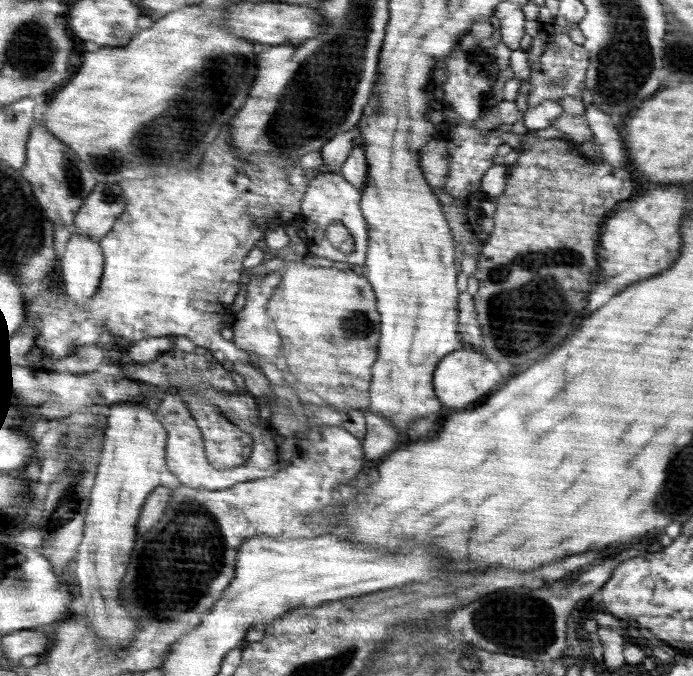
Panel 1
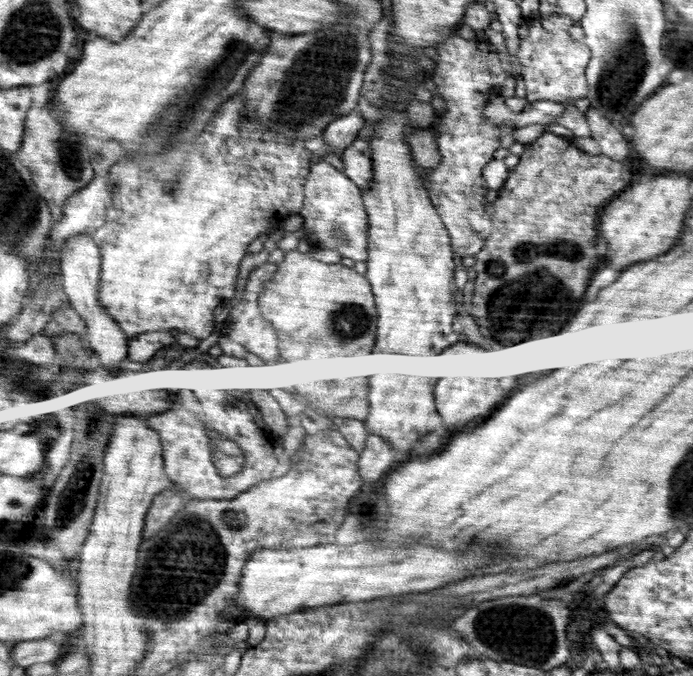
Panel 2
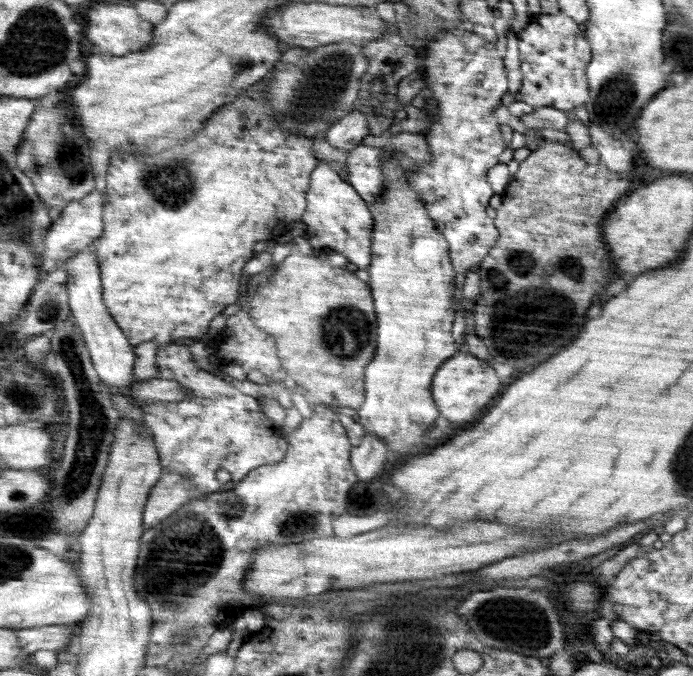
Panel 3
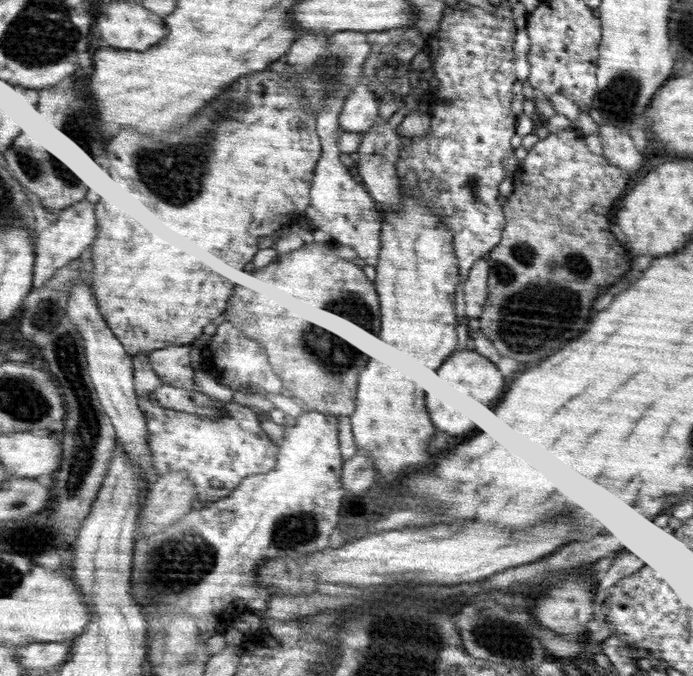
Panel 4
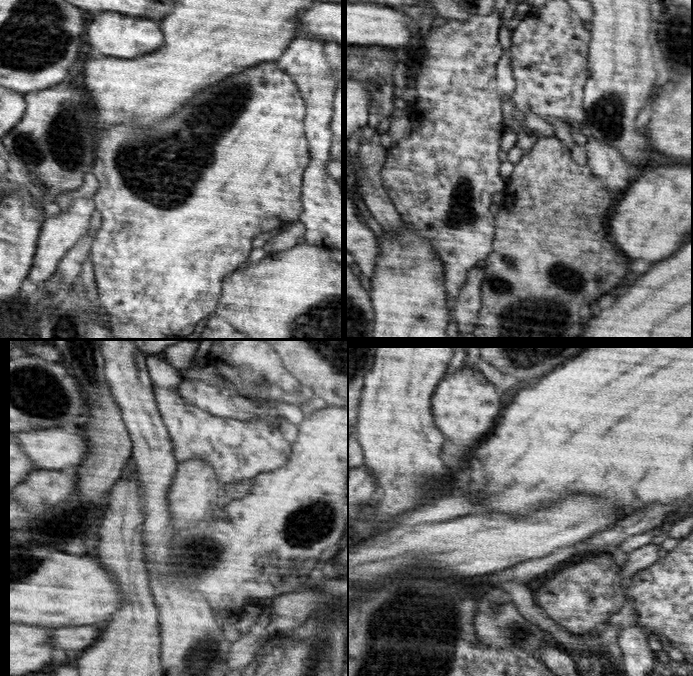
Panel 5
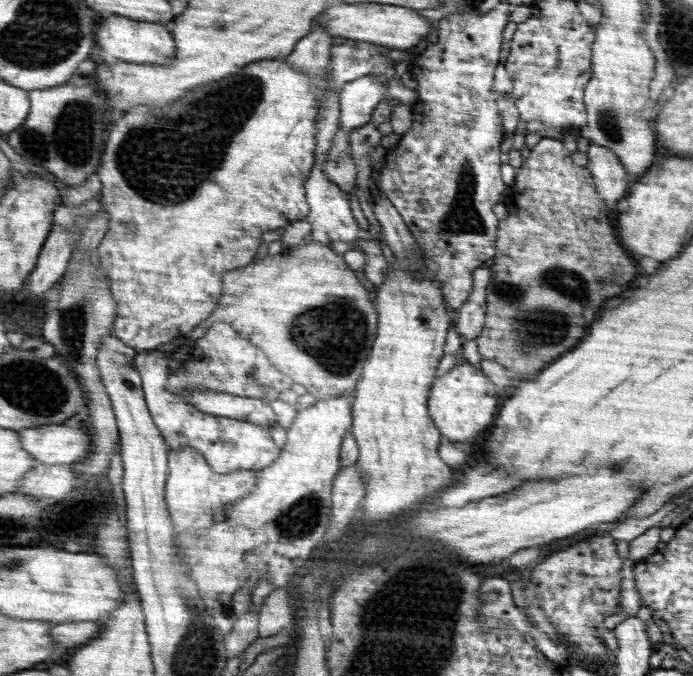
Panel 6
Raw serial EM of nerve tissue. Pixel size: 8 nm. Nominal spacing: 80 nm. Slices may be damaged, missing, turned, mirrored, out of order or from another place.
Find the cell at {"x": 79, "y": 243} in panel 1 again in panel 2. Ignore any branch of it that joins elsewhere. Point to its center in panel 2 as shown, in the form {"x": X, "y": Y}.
{"x": 81, "y": 262}

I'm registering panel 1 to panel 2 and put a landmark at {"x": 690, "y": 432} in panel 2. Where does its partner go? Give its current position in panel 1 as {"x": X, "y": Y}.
{"x": 687, "y": 415}

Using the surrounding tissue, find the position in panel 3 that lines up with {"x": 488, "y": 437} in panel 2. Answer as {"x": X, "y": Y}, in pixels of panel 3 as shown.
{"x": 486, "y": 424}

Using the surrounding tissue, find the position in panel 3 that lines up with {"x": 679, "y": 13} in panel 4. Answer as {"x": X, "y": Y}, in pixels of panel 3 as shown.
{"x": 670, "y": 26}

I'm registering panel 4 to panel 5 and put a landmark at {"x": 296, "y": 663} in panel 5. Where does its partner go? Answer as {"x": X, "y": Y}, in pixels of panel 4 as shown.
{"x": 284, "y": 664}

